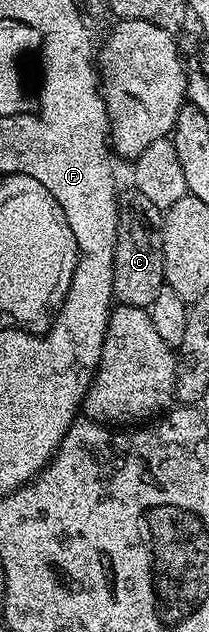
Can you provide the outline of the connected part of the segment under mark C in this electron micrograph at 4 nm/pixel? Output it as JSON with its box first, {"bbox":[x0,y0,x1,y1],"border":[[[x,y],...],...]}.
{"bbox":[112,189,166,309],"border":[[[135,189],[121,190],[120,212],[118,213],[118,237],[114,249],[114,281],[112,293],[117,304],[125,307],[147,309],[166,286],[162,269],[162,209],[154,201],[142,197]]]}

